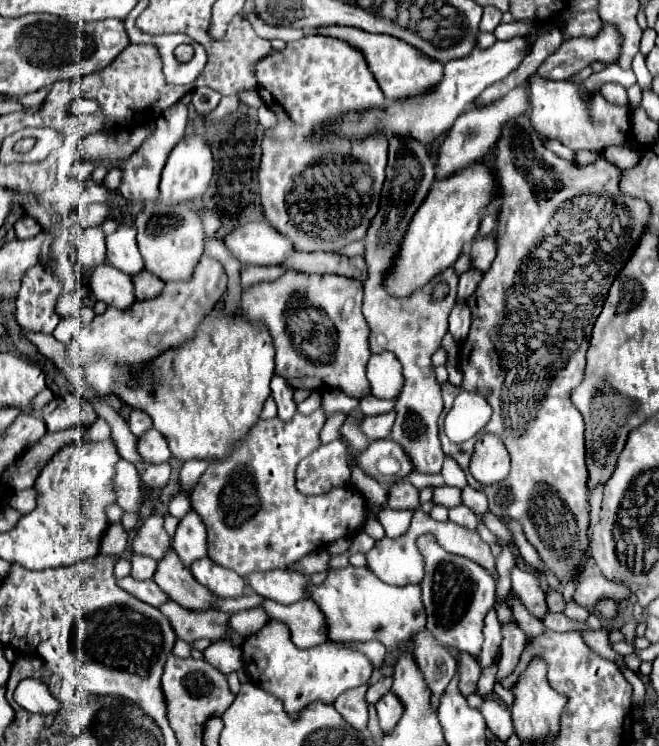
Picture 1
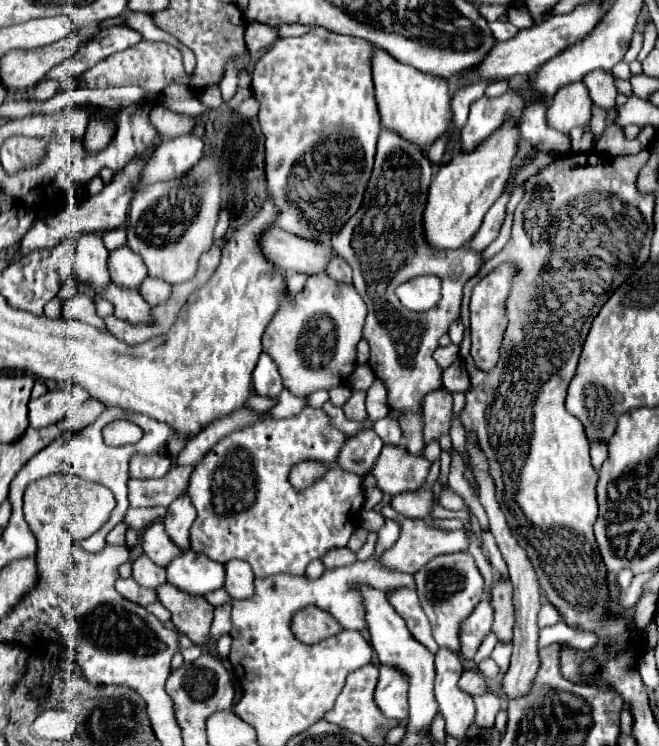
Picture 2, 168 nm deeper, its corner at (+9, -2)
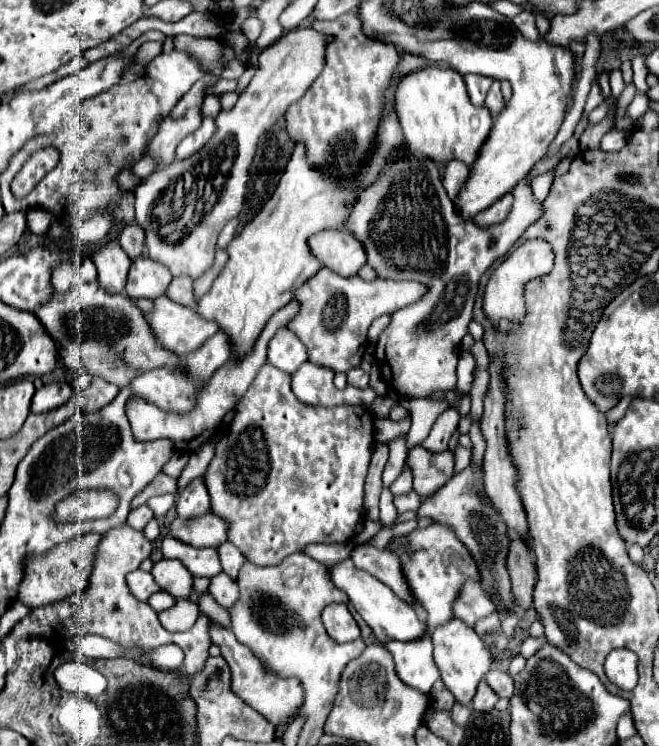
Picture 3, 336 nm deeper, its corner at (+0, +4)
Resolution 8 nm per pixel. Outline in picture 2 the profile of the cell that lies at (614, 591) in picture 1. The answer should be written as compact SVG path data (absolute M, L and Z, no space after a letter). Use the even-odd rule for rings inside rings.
M545 604L541 610L539 610L539 628L545 628L545 626L553 626L561 622L561 616L559 612L551 606L551 604Z

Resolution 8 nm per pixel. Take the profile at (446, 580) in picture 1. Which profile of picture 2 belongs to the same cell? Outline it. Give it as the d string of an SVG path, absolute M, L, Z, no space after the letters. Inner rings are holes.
M469 552L443 554L427 562L419 572L413 574L415 590L423 604L423 610L431 622L433 638L441 648L459 652L459 624L465 620L483 596L483 578Z

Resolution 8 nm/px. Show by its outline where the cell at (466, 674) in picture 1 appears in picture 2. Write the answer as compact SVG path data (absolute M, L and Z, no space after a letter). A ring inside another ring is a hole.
M465 670L463 676L461 676L461 680L459 680L459 688L465 690L467 694L471 694L471 696L489 692L489 686L487 686L485 678L477 670Z

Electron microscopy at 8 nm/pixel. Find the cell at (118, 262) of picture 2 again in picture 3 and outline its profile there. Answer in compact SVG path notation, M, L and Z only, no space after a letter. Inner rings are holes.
M140 256L140 258L132 260L132 264L130 264L124 294L128 298L154 300L164 294L170 280L172 280L172 274L168 272L166 266L158 264L156 260L148 258L148 256Z

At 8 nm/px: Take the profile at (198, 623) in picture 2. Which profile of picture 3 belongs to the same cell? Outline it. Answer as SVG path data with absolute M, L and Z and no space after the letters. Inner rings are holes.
M212 620L208 622L208 632L212 638L212 644L216 644L222 652L222 658L228 662L230 670L232 670L232 692L238 694L246 704L250 704L254 710L262 712L262 716L266 716L274 726L284 724L292 712L296 712L298 704L302 704L302 686L298 680L294 678L280 678L274 674L266 674L262 670L262 666L258 664L258 658L246 648L242 646L234 634L218 624L214 624Z

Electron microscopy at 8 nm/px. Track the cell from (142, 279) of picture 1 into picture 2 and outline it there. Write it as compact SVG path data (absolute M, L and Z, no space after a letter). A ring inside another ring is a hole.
M145 278L145 282L141 284L139 288L139 294L151 304L151 306L159 306L161 302L167 302L169 300L169 294L171 294L171 284L163 282L163 280L157 280L157 278Z

